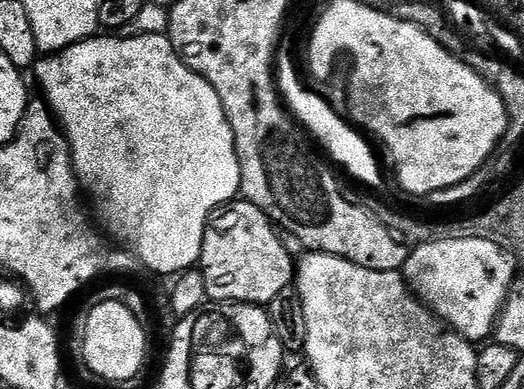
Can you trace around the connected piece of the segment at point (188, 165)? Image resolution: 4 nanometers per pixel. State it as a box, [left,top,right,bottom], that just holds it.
[34,34,240,276]

